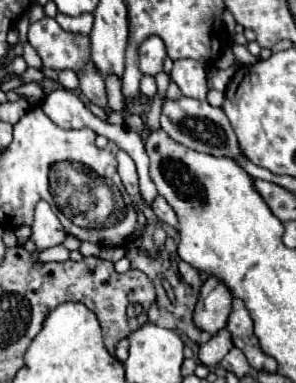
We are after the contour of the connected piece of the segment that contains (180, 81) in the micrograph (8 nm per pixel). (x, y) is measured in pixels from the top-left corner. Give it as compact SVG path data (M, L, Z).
M178 59L178 61L174 61L170 77L180 87L182 95L186 95L186 97L204 99L206 93L208 93L204 65L194 61L194 59Z

